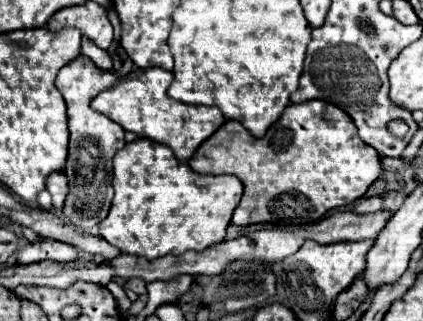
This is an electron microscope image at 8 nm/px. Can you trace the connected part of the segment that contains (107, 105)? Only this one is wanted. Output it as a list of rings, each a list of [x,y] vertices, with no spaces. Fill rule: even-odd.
[[[135,68],[127,76],[123,76],[115,86],[95,96],[91,106],[107,118],[115,120],[125,130],[169,146],[177,160],[187,162],[195,154],[195,150],[225,122],[225,116],[215,106],[187,106],[169,98],[167,88],[171,82],[173,72],[159,68]]]

